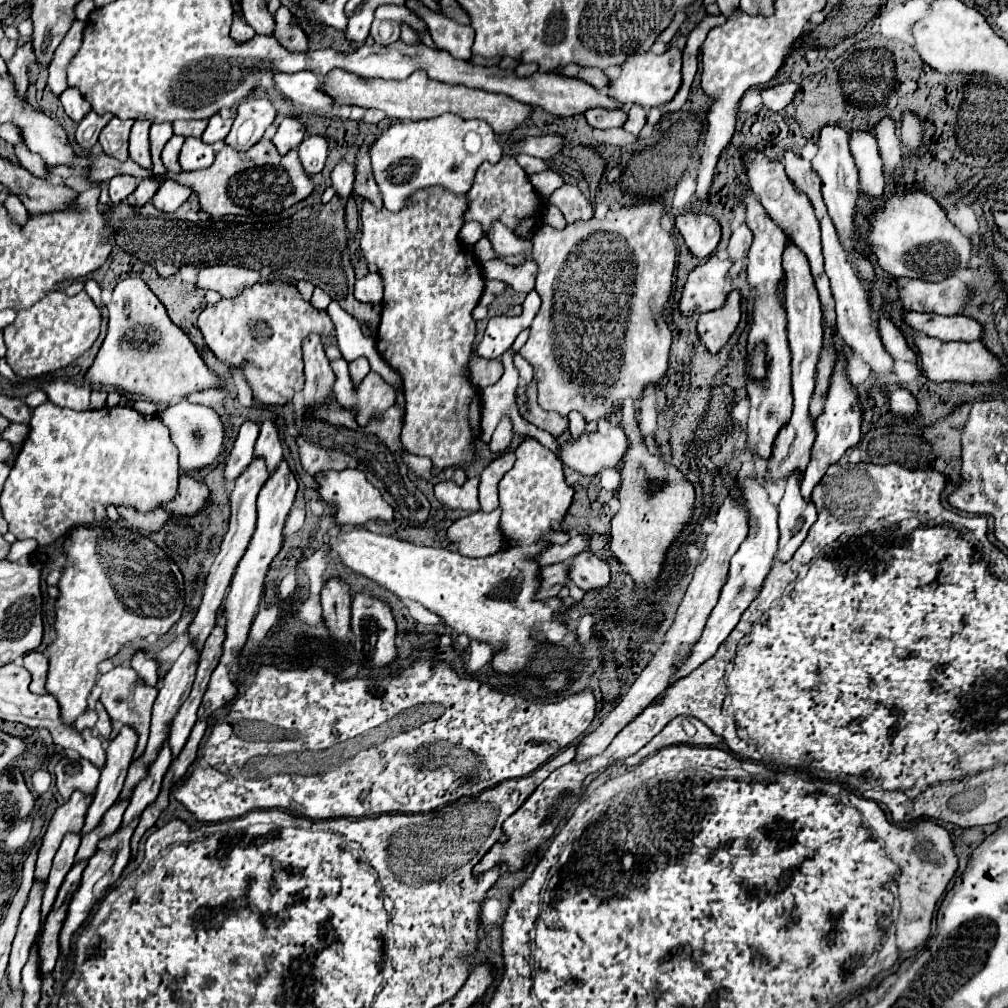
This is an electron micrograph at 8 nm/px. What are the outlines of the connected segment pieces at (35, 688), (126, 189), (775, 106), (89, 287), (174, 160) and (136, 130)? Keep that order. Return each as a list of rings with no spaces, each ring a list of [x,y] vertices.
[[[28,652],[22,658],[22,666],[32,674],[32,682],[30,682],[30,690],[34,694],[46,694],[46,674],[48,674],[48,658],[42,652]]]
[[[114,176],[110,182],[108,182],[108,192],[110,192],[110,198],[114,204],[118,202],[124,202],[138,186],[138,180],[132,178],[132,176]]]
[[[784,82],[784,84],[772,86],[772,88],[764,88],[764,90],[760,92],[762,104],[764,104],[766,108],[774,110],[774,112],[784,110],[784,108],[792,102],[796,90],[798,90],[798,84],[792,84],[792,82]]]
[[[87,280],[84,283],[84,290],[87,292],[87,294],[90,296],[98,308],[101,309],[104,306],[101,299],[101,288],[95,280]]]
[[[172,136],[164,150],[162,150],[162,162],[164,166],[170,170],[170,172],[178,172],[180,170],[180,164],[178,164],[178,154],[180,154],[180,148],[184,144],[184,138],[182,136]]]
[[[136,120],[132,126],[132,134],[130,134],[130,158],[150,170],[152,168],[152,160],[150,160],[150,142],[148,142],[148,130],[150,130],[150,122],[146,120]]]

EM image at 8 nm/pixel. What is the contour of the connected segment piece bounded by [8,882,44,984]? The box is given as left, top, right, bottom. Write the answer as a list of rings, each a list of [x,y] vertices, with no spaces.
[[[34,882],[32,890],[30,890],[30,896],[28,896],[28,902],[22,910],[18,932],[16,932],[16,938],[14,938],[14,944],[12,944],[12,952],[10,952],[10,964],[8,964],[10,984],[20,984],[20,970],[26,964],[30,946],[32,946],[36,934],[38,934],[42,892],[44,892],[42,882]]]

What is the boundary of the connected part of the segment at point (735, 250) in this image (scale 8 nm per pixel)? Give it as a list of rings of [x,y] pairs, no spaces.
[[[742,224],[730,238],[730,244],[728,244],[728,256],[730,260],[734,262],[734,266],[730,268],[730,274],[728,274],[728,280],[734,280],[740,270],[744,268],[746,264],[746,254],[750,250],[750,244],[752,244],[752,234],[750,230],[746,228],[746,224]]]

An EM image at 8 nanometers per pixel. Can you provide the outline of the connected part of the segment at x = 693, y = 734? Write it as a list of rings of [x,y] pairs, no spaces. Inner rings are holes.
[[[678,716],[668,722],[646,746],[642,746],[636,754],[624,760],[626,766],[636,766],[642,758],[672,746],[672,744],[696,744],[696,746],[716,746],[722,744],[722,738],[716,736],[706,724],[702,724],[694,716]]]

